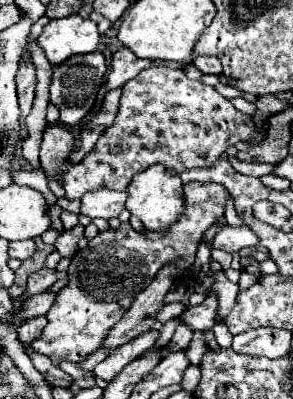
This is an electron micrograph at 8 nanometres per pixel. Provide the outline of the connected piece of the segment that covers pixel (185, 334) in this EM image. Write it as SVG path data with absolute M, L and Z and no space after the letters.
M179 324L177 330L175 330L175 334L173 334L173 338L171 338L171 342L169 342L169 346L167 346L167 350L169 350L169 352L185 350L185 348L189 346L191 338L193 338L193 330L191 330L191 326L187 326L187 324Z

